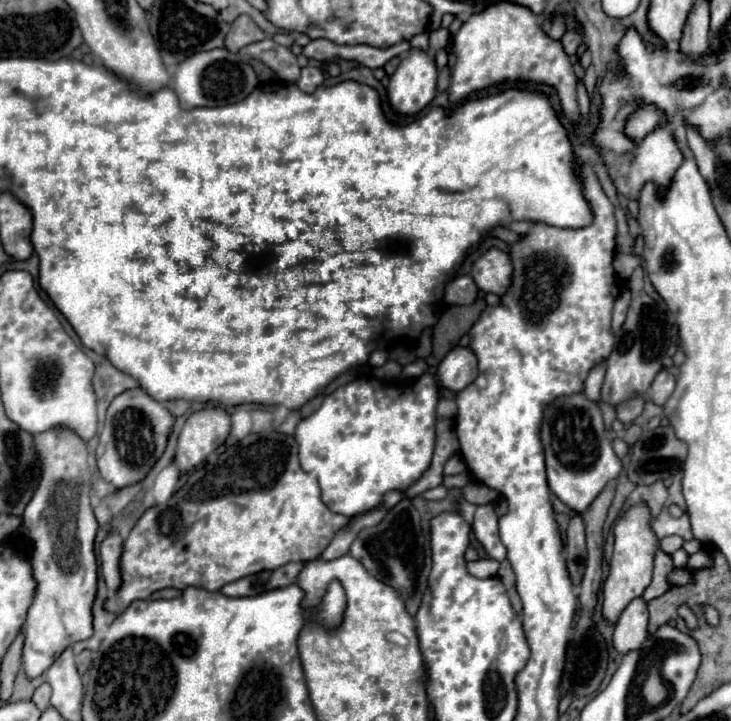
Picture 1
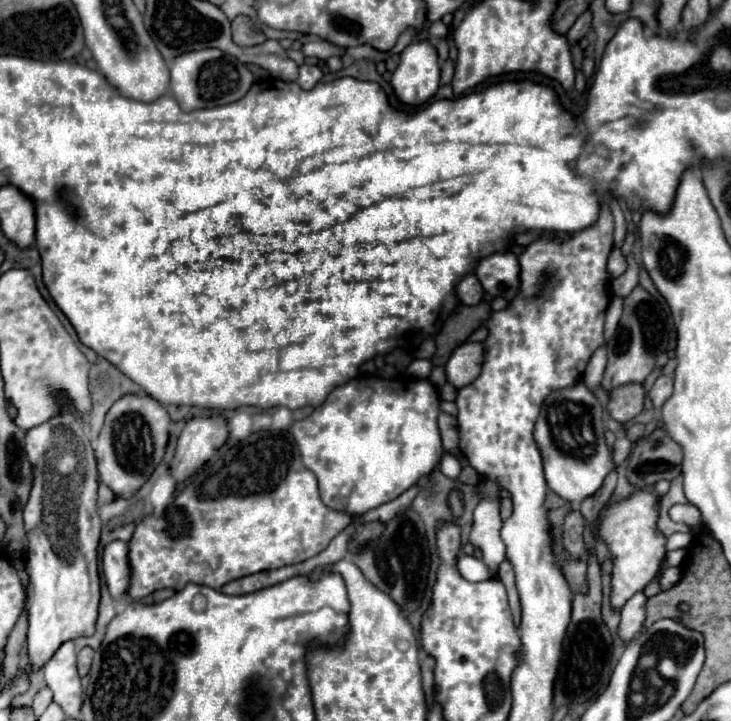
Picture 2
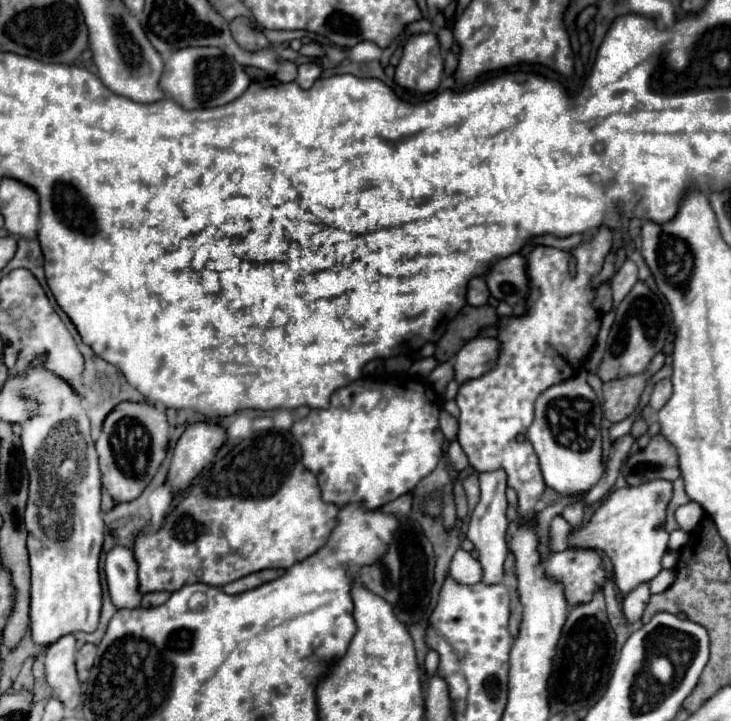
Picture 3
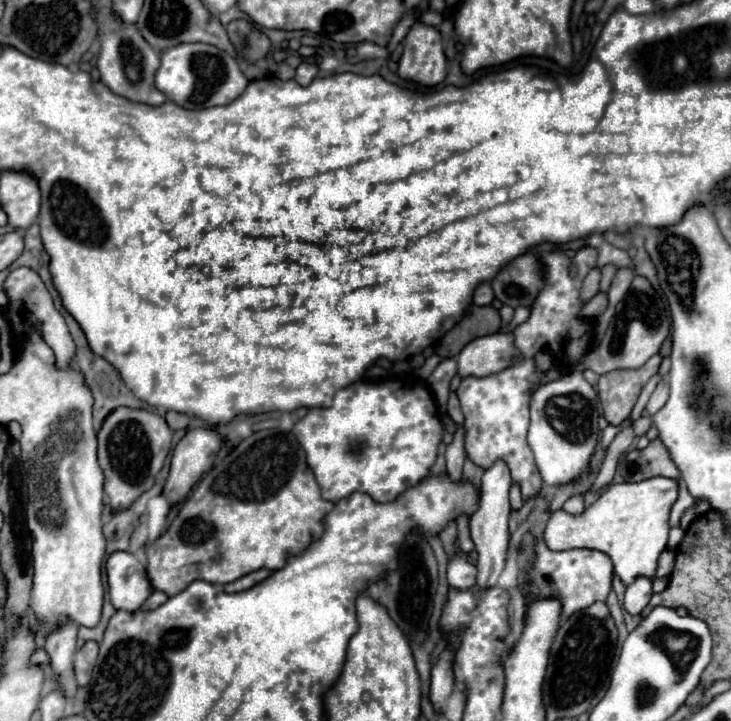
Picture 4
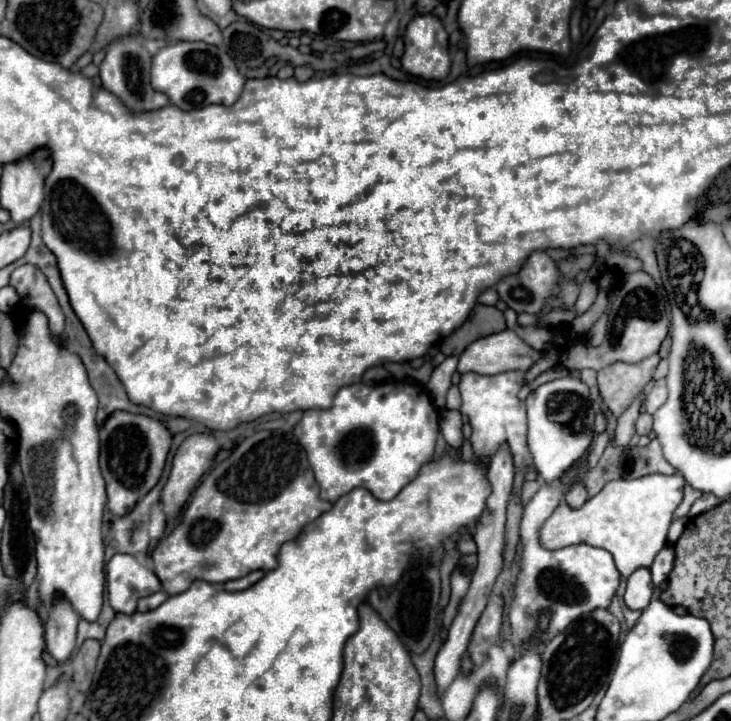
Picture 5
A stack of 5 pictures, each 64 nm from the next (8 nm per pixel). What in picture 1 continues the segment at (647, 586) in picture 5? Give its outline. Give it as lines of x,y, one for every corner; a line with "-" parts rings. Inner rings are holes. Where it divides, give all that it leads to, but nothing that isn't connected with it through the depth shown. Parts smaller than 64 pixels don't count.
634,598
620,614
614,630
614,648
622,654
636,650
648,636
648,610
642,598

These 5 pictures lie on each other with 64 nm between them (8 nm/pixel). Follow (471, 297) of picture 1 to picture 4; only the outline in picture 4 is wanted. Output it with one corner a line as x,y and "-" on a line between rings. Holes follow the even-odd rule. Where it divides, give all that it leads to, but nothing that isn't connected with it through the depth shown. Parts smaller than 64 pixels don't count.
480,284
474,292
474,304
478,306
488,306
492,304
494,300
494,292
492,292
492,286
490,284

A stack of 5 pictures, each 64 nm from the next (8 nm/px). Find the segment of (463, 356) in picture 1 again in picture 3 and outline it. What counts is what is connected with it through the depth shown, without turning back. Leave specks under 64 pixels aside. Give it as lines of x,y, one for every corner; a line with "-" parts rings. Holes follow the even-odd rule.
480,336
470,340
468,344
462,346
462,350
454,358
454,368
456,368
456,380
462,384
472,378
480,378
488,370
492,370
498,362
500,354
500,342
498,338
488,338

